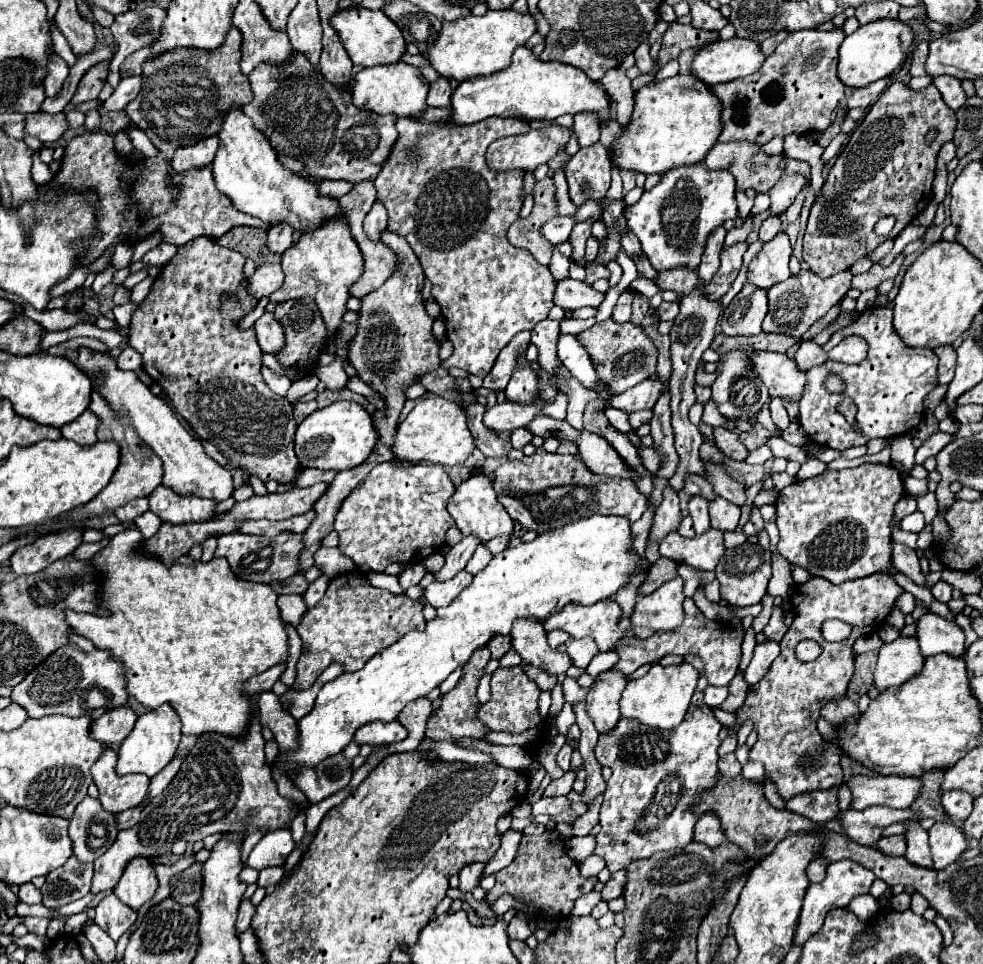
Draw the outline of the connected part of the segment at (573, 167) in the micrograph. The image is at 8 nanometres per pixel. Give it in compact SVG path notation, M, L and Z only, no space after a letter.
M595 143L587 149L579 149L565 165L565 177L569 183L569 197L575 205L583 205L587 199L601 201L611 185L611 159L607 149L601 143Z

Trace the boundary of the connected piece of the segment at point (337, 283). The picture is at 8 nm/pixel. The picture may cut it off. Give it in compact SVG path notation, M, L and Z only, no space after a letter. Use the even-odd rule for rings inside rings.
M333 221L333 225L325 225L325 229L317 229L317 233L299 237L299 241L283 253L283 273L285 283L279 291L269 295L269 301L281 303L311 297L329 325L329 333L337 333L343 315L347 313L347 299L351 297L349 289L363 273L363 255L349 231L349 225L345 221Z

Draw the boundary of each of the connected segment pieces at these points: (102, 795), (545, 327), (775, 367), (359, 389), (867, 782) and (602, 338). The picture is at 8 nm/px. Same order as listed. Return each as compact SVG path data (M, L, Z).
M107 747L97 763L91 767L93 781L99 789L99 801L105 811L121 813L137 807L147 795L149 777L145 775L117 775L117 751Z
M551 319L537 323L535 329L531 331L531 343L535 343L539 349L539 365L549 375L555 375L557 369L563 365L557 357L559 335L561 335L559 323L551 321Z
M753 351L749 361L751 371L761 377L771 397L789 397L793 401L801 399L805 387L805 373L799 371L797 363L785 353Z
M359 377L349 378L345 388L350 389L351 391L361 394L365 397L376 397L381 398L380 394L371 389L366 383L364 383Z
M853 775L849 781L845 781L845 785L853 795L851 807L857 811L871 805L905 809L917 797L921 781L917 777L899 775Z
M607 319L607 321L595 323L593 327L579 333L577 337L591 353L599 379L603 383L607 383L609 389L613 389L613 393L623 393L623 391L635 387L637 383L649 379L655 373L659 351L655 347L653 339L645 333L645 329L641 325L635 325L631 321L621 325L621 323L615 323L613 319Z

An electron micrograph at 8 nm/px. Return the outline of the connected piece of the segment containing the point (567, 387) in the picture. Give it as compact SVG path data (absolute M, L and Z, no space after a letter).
M569 379L569 381L563 381L559 385L559 391L567 391L569 393L569 409L567 409L567 423L571 427L575 427L577 431L583 430L583 415L585 405L593 399L597 399L595 391L589 391L585 389L579 381L575 379Z

